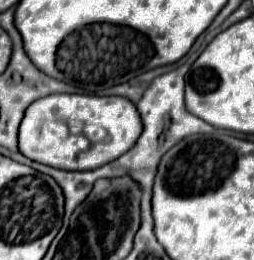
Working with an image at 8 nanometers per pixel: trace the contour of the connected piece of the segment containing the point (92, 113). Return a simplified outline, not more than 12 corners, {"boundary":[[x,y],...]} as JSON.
{"boundary":[[48,95],[18,149],[64,171],[102,167],[142,133],[126,97]]}

